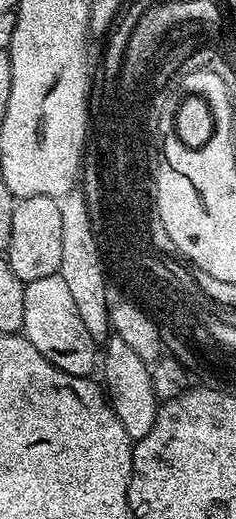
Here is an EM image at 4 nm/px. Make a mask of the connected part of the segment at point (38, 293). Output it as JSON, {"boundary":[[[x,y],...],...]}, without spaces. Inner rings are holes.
{"boundary":[[[58,273],[45,275],[45,279],[33,279],[26,282],[23,290],[25,291],[25,315],[23,316],[22,336],[27,337],[29,343],[33,343],[33,347],[37,347],[37,351],[41,351],[41,355],[45,355],[45,359],[49,359],[49,363],[53,363],[53,367],[57,367],[69,375],[91,377],[94,369],[95,372],[97,369],[97,353],[95,357],[97,339],[93,335],[89,335],[89,330],[81,320],[81,311],[77,311],[77,303],[73,303],[73,294],[65,284],[65,279]]]}

